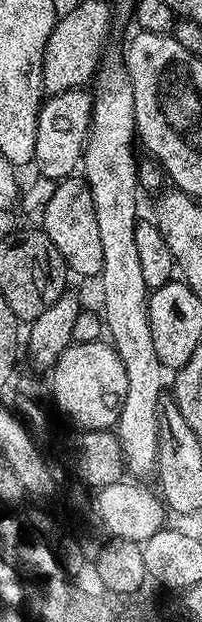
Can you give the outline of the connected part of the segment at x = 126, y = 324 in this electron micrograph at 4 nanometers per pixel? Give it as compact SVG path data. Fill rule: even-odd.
M107 53L103 57L92 79L93 86L90 131L86 134L80 170L92 192L92 204L96 204L96 225L100 231L100 245L104 247L104 268L100 275L100 310L104 315L104 330L120 360L124 360L124 372L128 372L128 396L124 396L124 408L118 417L116 433L129 473L146 474L155 469L158 461L158 415L164 398L164 369L156 356L156 348L152 348L148 287L144 284L140 255L136 252L134 233L140 220L140 162L134 159L136 131L132 84L121 53Z

